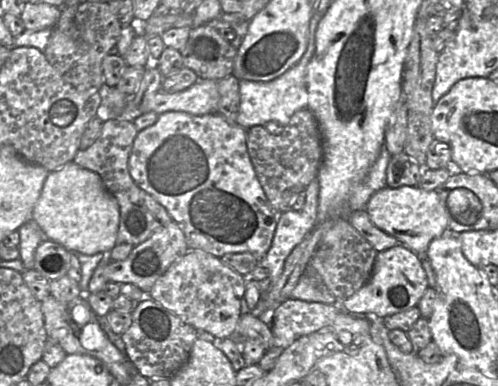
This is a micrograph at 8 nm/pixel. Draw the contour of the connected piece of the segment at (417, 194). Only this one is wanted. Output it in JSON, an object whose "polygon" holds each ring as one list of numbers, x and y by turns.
{"polygon":[[386,186,372,195,365,211,377,228,395,237,399,244,418,255,425,255,432,240,447,234,448,220,435,190,425,191,417,186,399,188]]}

